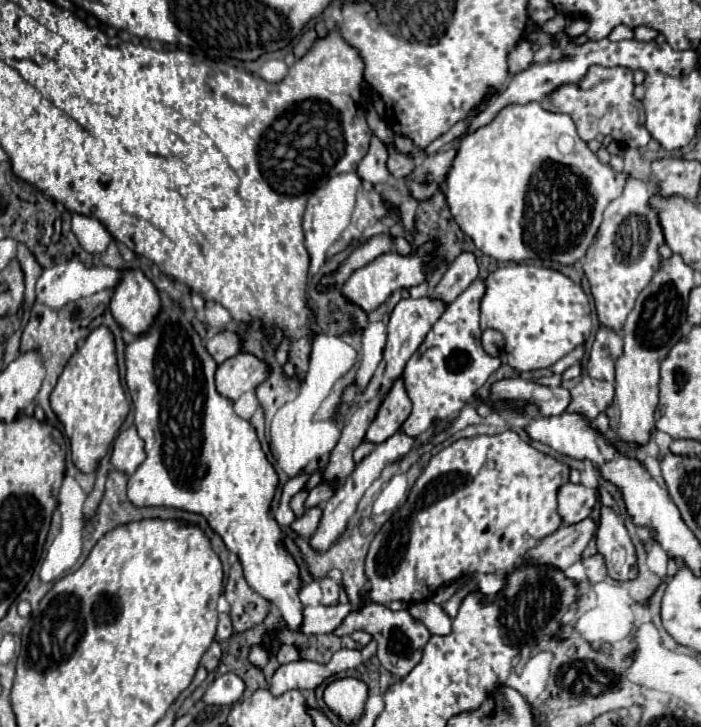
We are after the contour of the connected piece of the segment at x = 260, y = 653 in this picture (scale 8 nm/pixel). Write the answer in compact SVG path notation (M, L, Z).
M254 645L250 649L250 661L256 665L256 667L264 667L268 663L268 649L264 645Z

